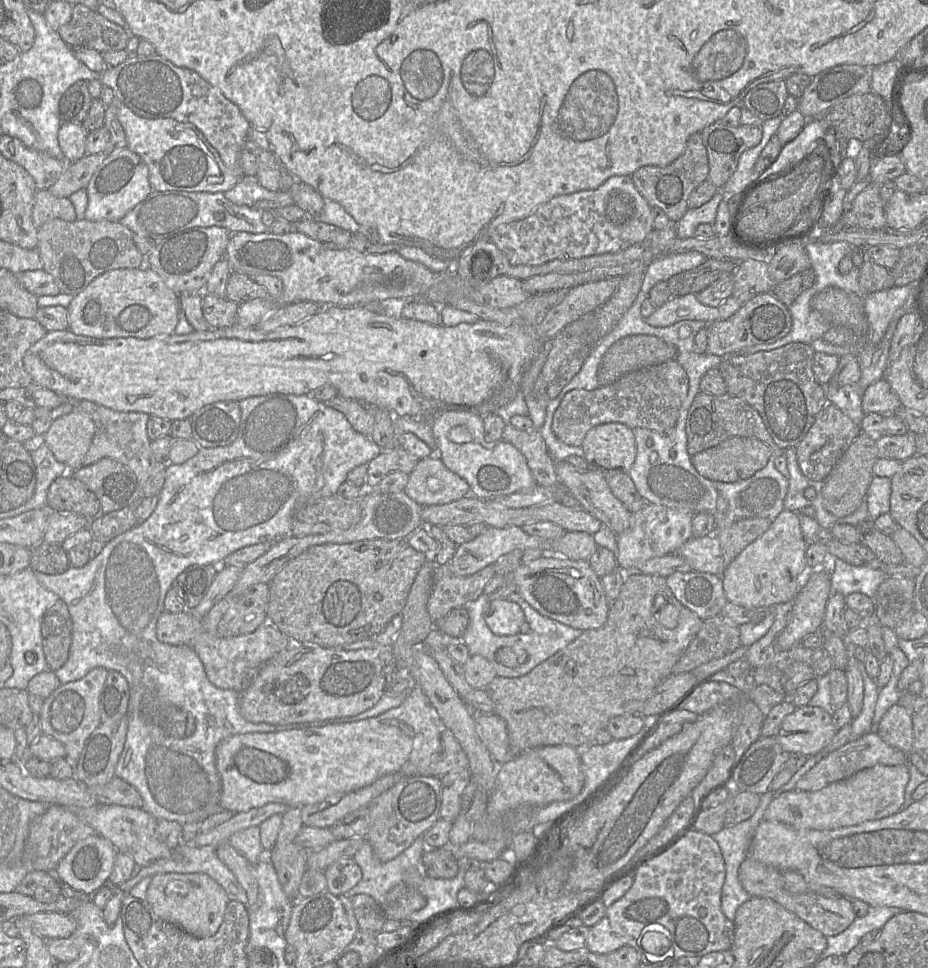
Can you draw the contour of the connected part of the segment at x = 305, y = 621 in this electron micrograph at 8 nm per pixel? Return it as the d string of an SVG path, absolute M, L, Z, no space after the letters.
M370 539L311 546L287 562L269 582L267 620L293 644L314 643L324 648L338 648L374 639L394 616L401 614L411 586L425 564L425 555L412 548L405 539Z

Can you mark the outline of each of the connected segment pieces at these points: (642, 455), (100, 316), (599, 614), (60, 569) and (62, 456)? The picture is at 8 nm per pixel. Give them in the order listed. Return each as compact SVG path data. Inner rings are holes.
M695 351L685 352L680 354L678 352L675 359L686 371L689 380L689 390L685 401L682 404L677 423L672 434L665 435L647 428L634 428L633 433L636 439L637 454L636 459L628 474L631 477L637 491L647 501L647 503L663 505L675 508L683 513L708 513L714 516L716 530L728 527L737 520L747 518L766 518L773 521L782 510L784 510L784 499L789 488L789 480L783 476L775 467L774 460L776 457L784 454L783 449L774 449L768 464L756 472L752 477L733 482L725 483L719 481L709 480L700 475L692 465L692 456L688 453L687 448L687 434L686 421L689 409L696 397L701 392L700 382L703 376L711 369L719 369L723 360L722 357L710 353L699 354ZM647 440L652 440L652 445L646 444ZM671 450L675 450L676 457L671 457Z
M149 267L123 268L107 271L76 296L67 307L69 328L74 334L94 338L136 337L149 339L174 334L181 312L179 295L169 288L162 277Z
M544 554L526 565L519 566L510 576L495 574L485 586L483 593L492 594L507 580L514 581L517 586L516 592L543 616L581 631L601 628L607 621L611 602L605 594L601 578L588 561Z
M41 542L31 549L29 567L35 572L62 574L70 566L68 552L60 544Z
M77 406L68 414L55 419L43 434L45 445L69 471L82 467L95 434L95 423L87 412Z

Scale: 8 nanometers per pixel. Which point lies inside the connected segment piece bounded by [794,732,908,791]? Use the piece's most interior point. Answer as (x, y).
(868, 750)

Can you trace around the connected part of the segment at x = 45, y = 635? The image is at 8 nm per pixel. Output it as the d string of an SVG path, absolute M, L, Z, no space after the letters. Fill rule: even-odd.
M58 599L44 614L41 623L42 645L49 669L61 668L69 657L72 618L67 604Z

